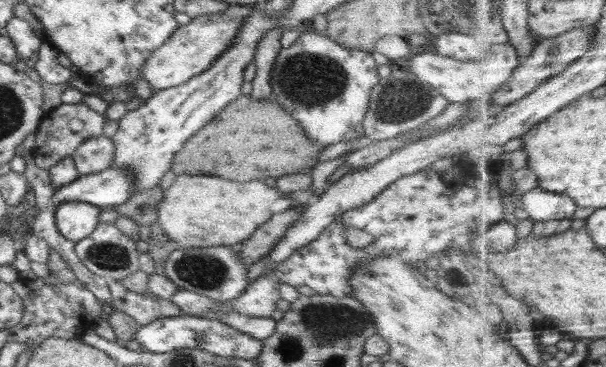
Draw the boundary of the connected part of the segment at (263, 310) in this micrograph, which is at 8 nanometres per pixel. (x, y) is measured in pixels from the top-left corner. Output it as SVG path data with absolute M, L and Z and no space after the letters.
M271 274L260 276L254 283L249 284L240 297L228 302L230 312L270 318L277 310L276 303L281 299L278 284Z

